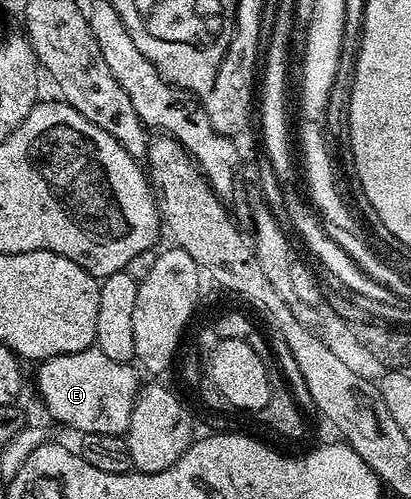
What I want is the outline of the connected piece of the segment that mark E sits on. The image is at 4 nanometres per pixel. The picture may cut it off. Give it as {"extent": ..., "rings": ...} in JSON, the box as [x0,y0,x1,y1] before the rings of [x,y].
{"extent":[37,345,139,436],"rings":[[[96,345],[88,347],[74,355],[56,355],[44,360],[37,371],[37,391],[45,402],[45,407],[61,423],[74,427],[77,433],[85,434],[111,434],[124,436],[129,430],[133,401],[139,394],[139,382],[134,369],[128,363],[111,361],[107,353],[103,353]]]}

